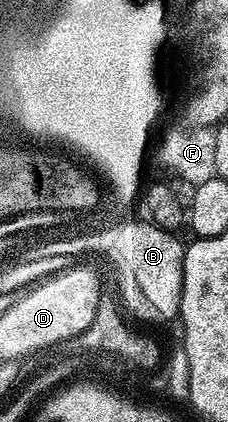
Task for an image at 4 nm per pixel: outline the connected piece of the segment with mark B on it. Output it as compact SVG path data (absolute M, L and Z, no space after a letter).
M128 221L121 223L121 230L113 236L113 247L117 262L131 270L150 302L165 315L176 320L181 314L181 294L183 293L183 261L185 260L184 242L177 240L172 231L164 231L150 223Z

